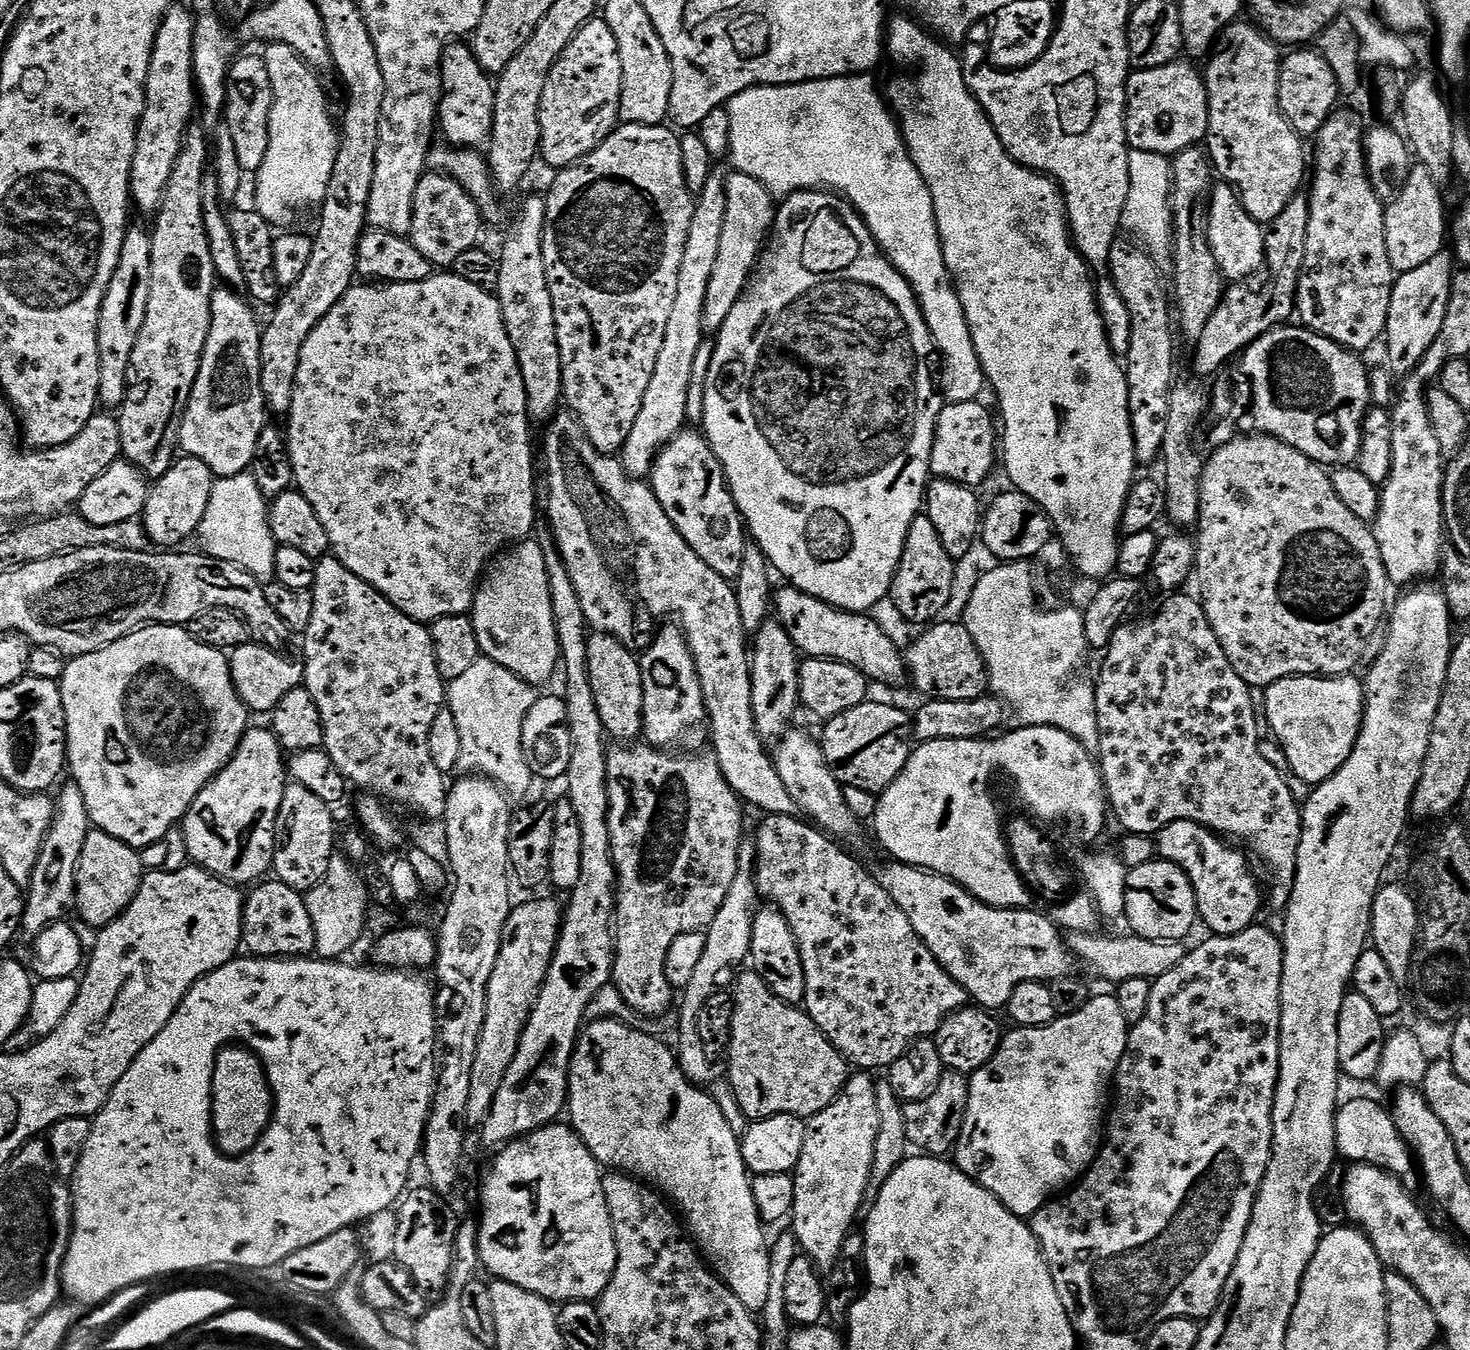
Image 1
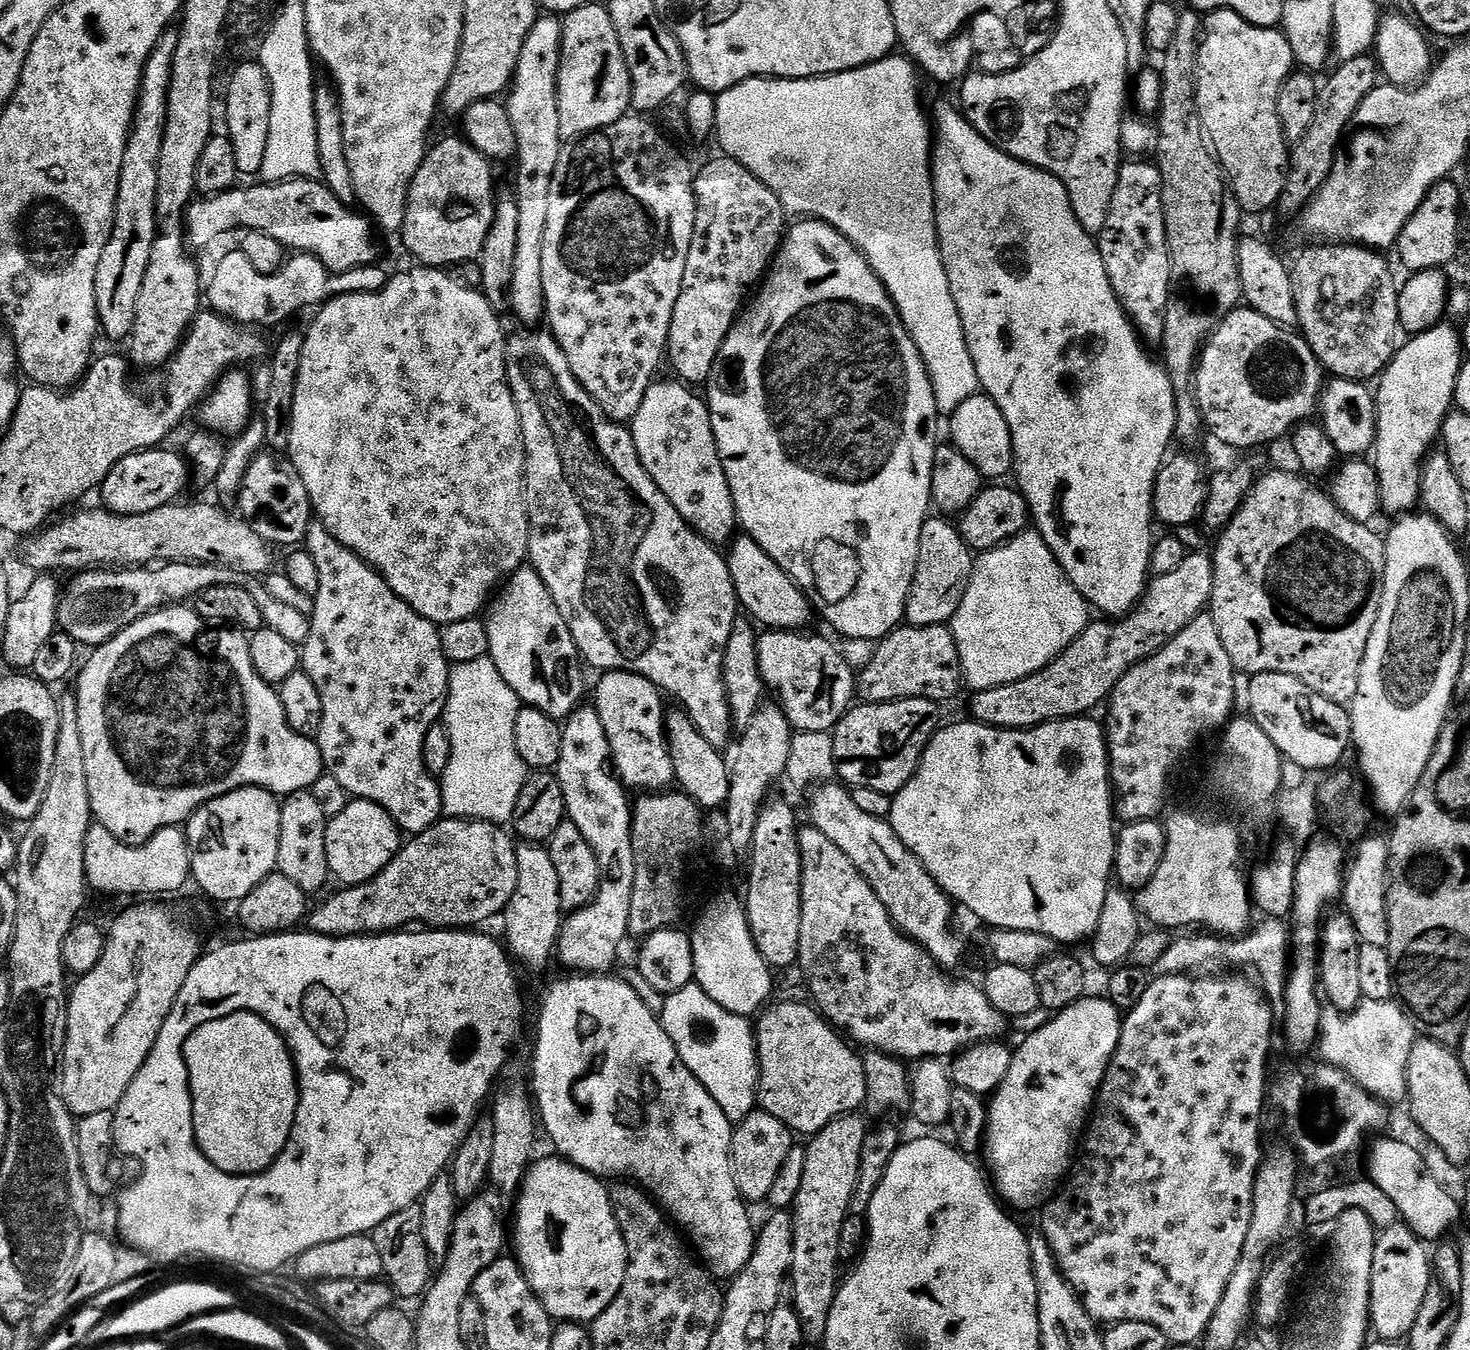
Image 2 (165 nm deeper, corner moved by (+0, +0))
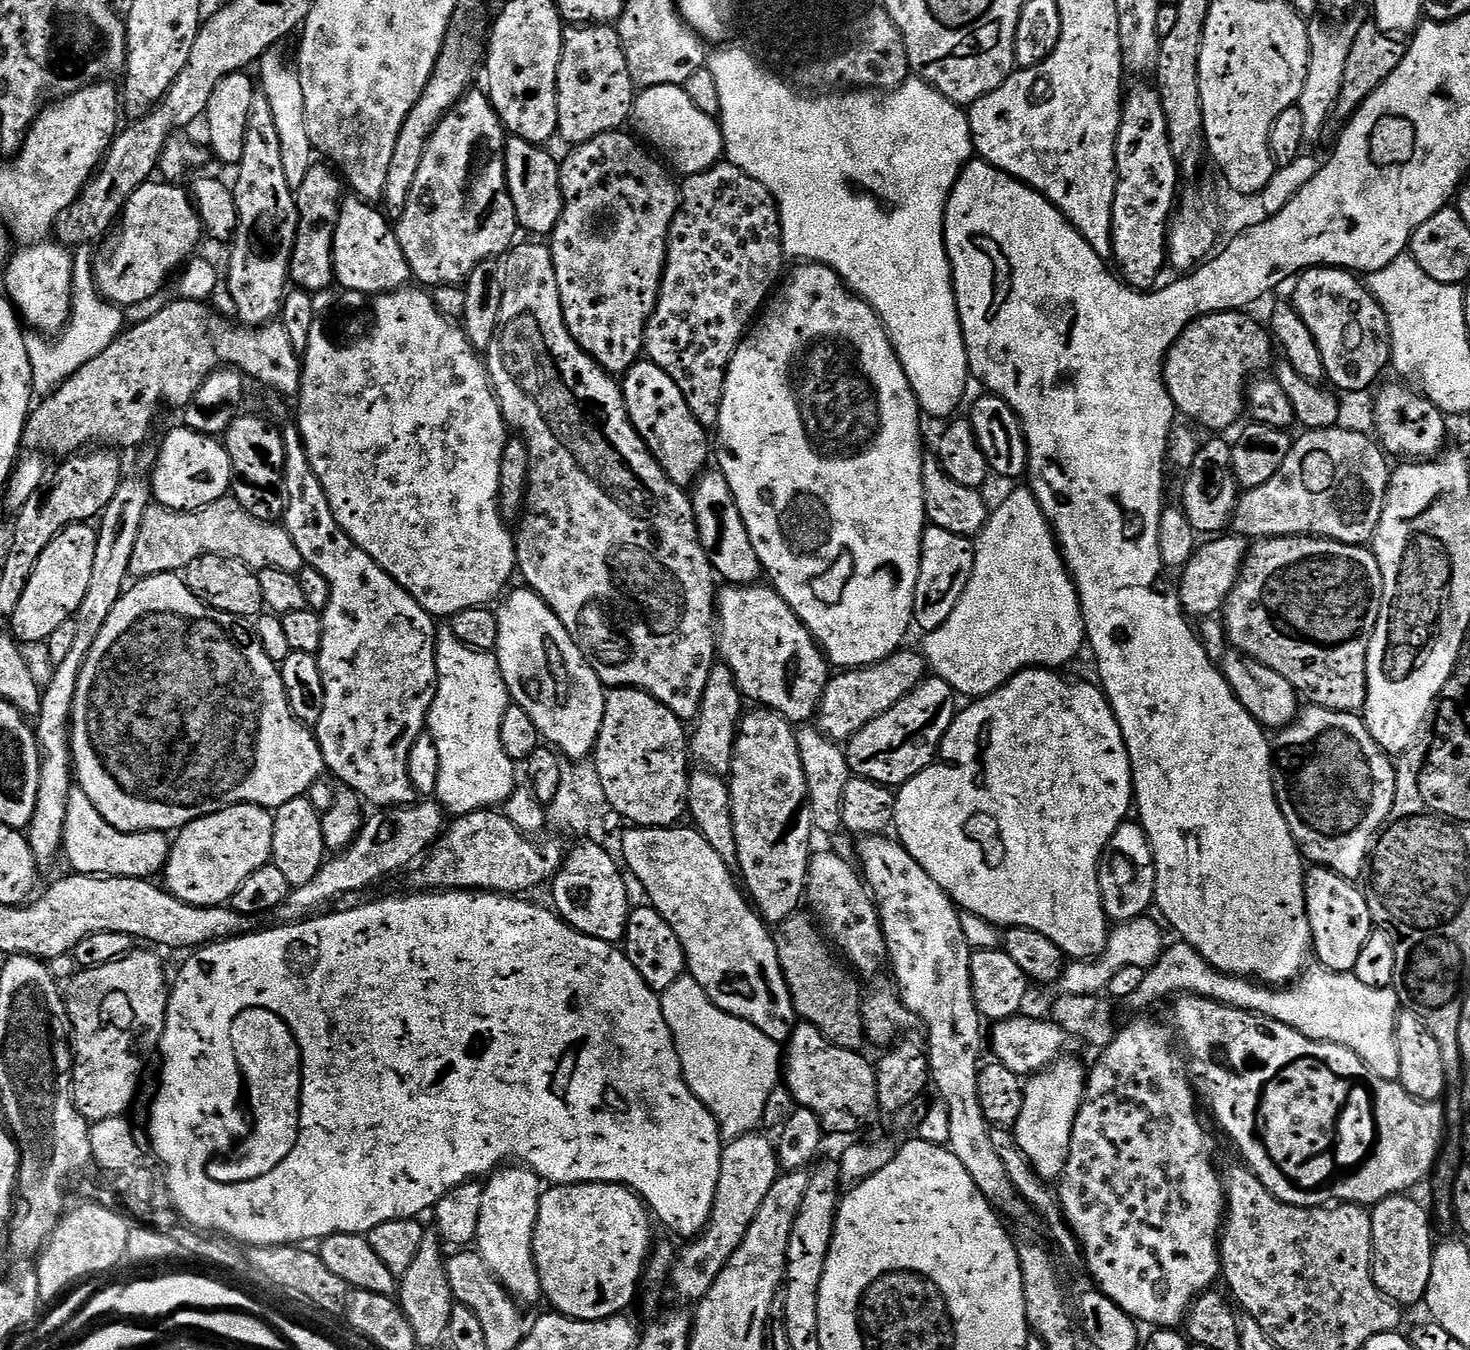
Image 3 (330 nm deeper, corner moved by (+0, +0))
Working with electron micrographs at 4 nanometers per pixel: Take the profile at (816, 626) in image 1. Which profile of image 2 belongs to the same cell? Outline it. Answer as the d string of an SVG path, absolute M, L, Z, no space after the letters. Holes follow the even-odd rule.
M737 535L727 549L726 559L739 607L757 625L768 630L804 630L809 627L808 623L814 617L812 601L792 581L792 577L786 574L786 570L782 570L782 566L778 566L778 562L774 562L774 558L770 558L770 554L766 554L766 550L762 550L762 546L758 546L758 542L754 542L751 536Z

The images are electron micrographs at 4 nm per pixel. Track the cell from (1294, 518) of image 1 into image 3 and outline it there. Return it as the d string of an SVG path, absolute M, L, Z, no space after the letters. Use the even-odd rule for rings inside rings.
M1269 536L1248 549L1244 567L1222 609L1233 649L1278 670L1315 707L1359 713L1366 702L1366 662L1378 614L1384 608L1382 570L1371 547L1348 545L1321 536Z

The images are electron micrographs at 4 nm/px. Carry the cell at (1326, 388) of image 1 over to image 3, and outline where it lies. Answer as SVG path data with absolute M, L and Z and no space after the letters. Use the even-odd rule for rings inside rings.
M1243 311L1238 312L1215 312L1209 316L1204 316L1200 320L1195 320L1194 323L1188 325L1188 328L1178 339L1174 342L1174 346L1168 352L1168 355L1164 357L1164 385L1166 390L1170 394L1170 398L1174 402L1177 413L1181 417L1189 416L1192 420L1197 420L1204 428L1209 428L1209 433L1212 434L1224 434L1224 431L1235 422L1236 419L1241 415L1242 417L1246 412L1246 405L1244 402L1244 394L1250 383L1250 378L1255 377L1268 363L1271 365L1272 360L1272 348L1274 352L1274 341L1270 335L1269 329L1263 324L1258 324L1251 319L1251 317L1245 314Z

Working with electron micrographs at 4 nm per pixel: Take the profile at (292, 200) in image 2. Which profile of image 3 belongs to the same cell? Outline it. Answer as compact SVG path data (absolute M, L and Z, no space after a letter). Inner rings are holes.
M156 183L138 186L130 194L118 221L118 231L95 257L96 289L111 304L131 306L165 291L168 275L175 273L201 246L201 220L191 195L175 184Z

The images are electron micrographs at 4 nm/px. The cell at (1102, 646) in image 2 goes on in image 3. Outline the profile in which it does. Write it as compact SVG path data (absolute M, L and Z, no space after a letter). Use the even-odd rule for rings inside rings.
M1224 534L1212 538L1209 544L1201 543L1193 553L1187 565L1179 573L1180 605L1189 617L1212 616L1223 609L1228 596L1234 590L1240 569L1244 567L1244 558L1248 554L1249 541L1240 535Z

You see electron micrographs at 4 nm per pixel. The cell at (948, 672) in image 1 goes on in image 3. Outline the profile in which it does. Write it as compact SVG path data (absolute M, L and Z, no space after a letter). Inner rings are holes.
M901 647L900 651L893 656L887 656L886 659L879 660L877 664L867 664L864 668L837 671L829 679L826 690L820 699L819 709L814 717L814 724L819 732L832 741L847 742L852 739L854 734L858 734L858 730L862 730L862 726L866 726L874 718L886 714L886 710L890 710L890 706L894 706L903 696L909 696L925 680L929 666L928 661L924 659L923 651L916 649L915 652L914 649L908 647Z

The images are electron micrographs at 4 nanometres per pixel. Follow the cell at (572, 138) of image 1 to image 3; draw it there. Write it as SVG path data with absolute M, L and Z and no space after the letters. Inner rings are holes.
M607 24L565 27L556 97L558 136L568 146L585 144L590 138L623 129L629 123L634 85L626 66L626 54L620 45L620 33L615 27Z

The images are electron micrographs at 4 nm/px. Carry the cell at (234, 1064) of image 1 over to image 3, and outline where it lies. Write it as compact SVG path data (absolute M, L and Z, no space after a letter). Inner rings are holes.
M251 1008L238 1014L232 1023L232 1045L246 1085L250 1131L239 1149L240 1156L217 1158L209 1164L208 1177L219 1184L254 1182L254 1178L270 1174L274 1166L286 1162L286 1154L294 1150L294 1142L298 1142L300 1133L300 1051L283 1015L270 1008Z

